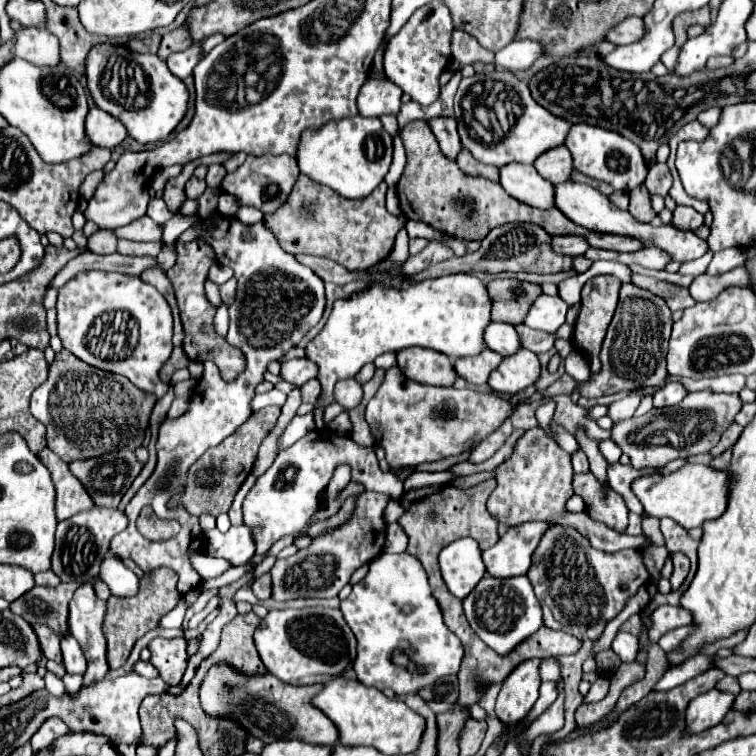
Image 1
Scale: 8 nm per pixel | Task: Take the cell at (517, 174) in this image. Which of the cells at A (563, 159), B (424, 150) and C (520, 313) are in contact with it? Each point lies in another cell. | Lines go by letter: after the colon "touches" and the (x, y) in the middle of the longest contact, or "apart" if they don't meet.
A: touches (541, 175)
B: touches (522, 201)
C: apart

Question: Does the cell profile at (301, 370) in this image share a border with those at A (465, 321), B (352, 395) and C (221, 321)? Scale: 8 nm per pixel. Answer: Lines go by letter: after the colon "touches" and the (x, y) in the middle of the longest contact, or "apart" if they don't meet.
A: touches (315, 363)
B: apart
C: apart

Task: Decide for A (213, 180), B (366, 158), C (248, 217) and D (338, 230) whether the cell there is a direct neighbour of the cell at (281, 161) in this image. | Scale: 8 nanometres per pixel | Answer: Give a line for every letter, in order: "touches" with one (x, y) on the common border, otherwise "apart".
A: touches (222, 181)
B: touches (298, 165)
C: touches (254, 207)
D: touches (287, 197)

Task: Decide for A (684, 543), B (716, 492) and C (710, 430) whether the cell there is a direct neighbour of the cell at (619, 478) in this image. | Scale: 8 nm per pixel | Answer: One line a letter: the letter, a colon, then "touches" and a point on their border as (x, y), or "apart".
A: apart
B: touches (635, 494)
C: touches (642, 468)

